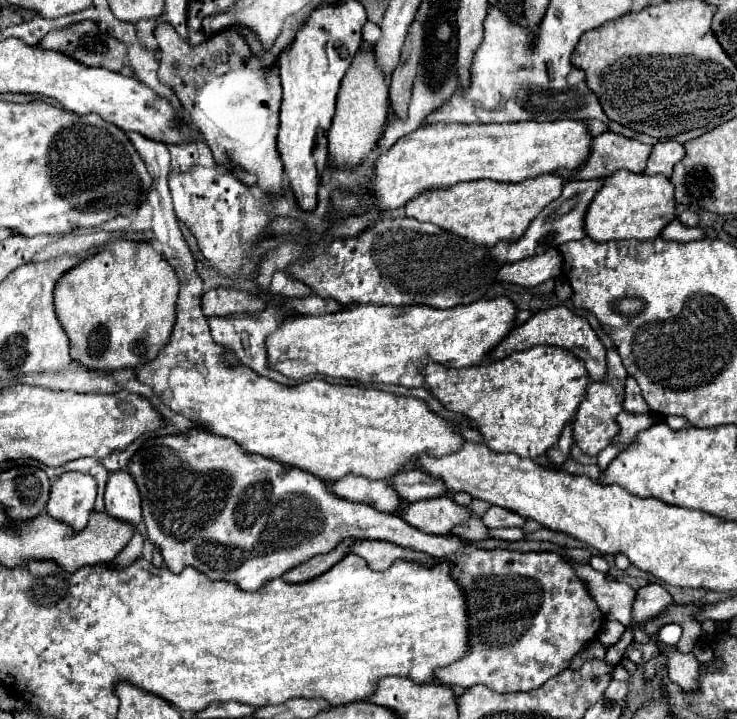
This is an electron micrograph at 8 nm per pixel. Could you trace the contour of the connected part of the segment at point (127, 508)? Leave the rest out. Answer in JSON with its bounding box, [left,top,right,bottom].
[105,470,141,526]

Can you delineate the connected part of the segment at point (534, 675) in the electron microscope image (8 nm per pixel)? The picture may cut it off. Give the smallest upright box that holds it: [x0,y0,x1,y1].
[435,546,605,692]

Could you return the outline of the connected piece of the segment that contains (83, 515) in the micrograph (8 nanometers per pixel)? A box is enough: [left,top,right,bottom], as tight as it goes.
[47,472,97,528]

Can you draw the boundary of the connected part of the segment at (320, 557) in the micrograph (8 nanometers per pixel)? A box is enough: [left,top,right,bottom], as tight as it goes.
[283,538,359,584]

